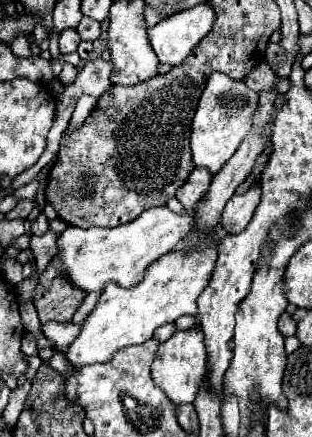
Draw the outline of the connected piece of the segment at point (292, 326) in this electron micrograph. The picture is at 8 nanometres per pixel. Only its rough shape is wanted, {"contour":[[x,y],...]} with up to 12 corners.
{"contour":[[288,313],[278,319],[278,331],[284,337],[296,333],[296,323]]}

